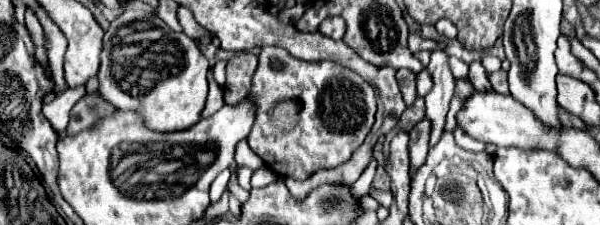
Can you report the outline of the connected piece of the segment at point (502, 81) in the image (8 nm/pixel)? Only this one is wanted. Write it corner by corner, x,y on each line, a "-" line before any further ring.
501,69
501,71
497,71
497,73
489,73
489,81
491,81
491,85
493,85
493,89
497,91
497,93
503,93
503,95
507,95
509,93
509,85
507,85
507,73

